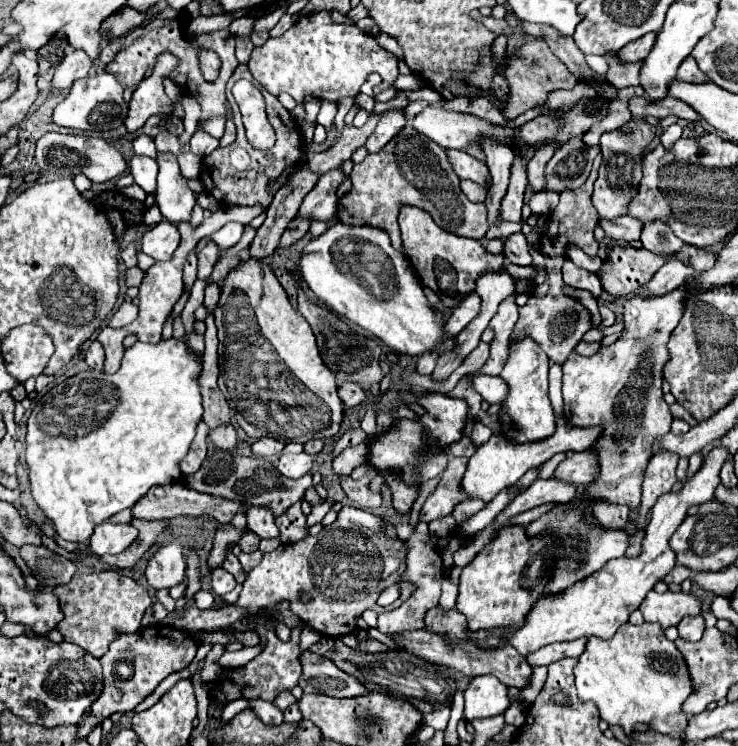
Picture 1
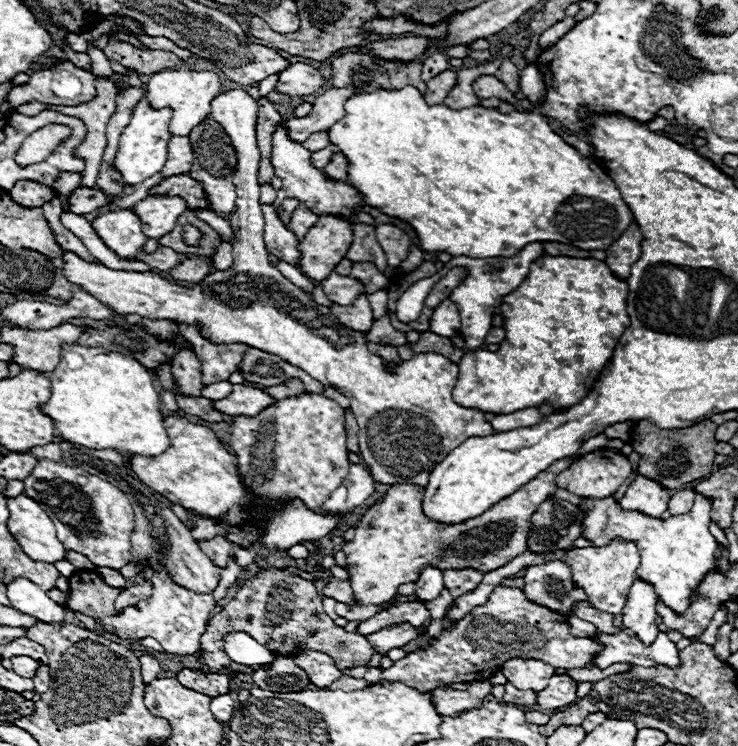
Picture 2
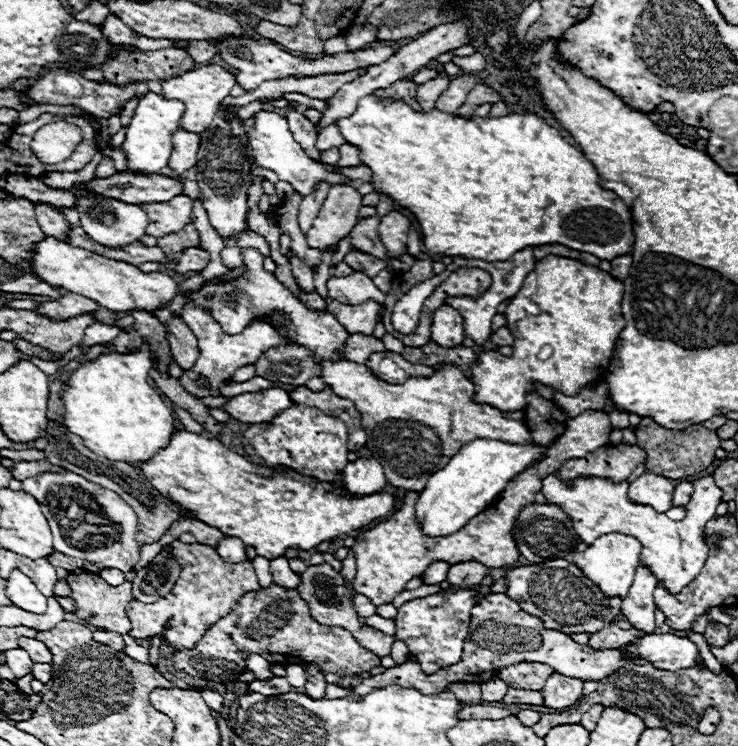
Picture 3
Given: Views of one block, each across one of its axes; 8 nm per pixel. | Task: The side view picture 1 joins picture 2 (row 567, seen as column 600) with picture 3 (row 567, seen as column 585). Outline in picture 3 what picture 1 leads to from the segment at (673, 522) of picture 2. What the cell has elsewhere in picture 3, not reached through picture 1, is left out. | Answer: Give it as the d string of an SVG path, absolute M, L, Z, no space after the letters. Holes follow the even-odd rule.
M712 472L698 478L694 482L694 494L688 502L686 518L680 522L670 520L666 514L656 512L652 506L634 504L628 500L628 482L614 484L608 478L574 478L574 482L560 480L558 474L550 474L542 480L542 494L548 504L560 506L574 522L574 530L578 538L586 544L592 544L600 534L632 534L634 538L640 538L642 544L642 556L640 564L650 566L650 570L656 574L658 580L664 582L664 586L674 594L680 592L704 566L708 558L708 548L704 542L704 524L714 518L718 504L722 502L722 488L716 486Z

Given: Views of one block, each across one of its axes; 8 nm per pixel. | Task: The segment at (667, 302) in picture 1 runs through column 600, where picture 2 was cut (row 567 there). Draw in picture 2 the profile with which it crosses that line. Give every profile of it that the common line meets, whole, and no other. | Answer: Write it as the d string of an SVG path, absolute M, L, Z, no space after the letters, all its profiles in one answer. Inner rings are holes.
M598 434L584 442L580 452L572 458L556 460L544 474L534 478L532 482L520 486L512 496L500 500L496 506L480 514L480 518L470 518L468 522L460 522L456 526L444 526L442 522L430 522L430 518L422 510L424 488L416 484L392 484L378 502L366 508L358 526L356 538L342 546L348 562L350 586L354 590L354 598L362 604L382 604L394 598L396 588L406 582L416 582L420 572L428 566L436 566L440 570L464 570L476 568L480 572L496 570L516 558L518 554L528 550L528 532L532 514L538 506L548 500L556 492L556 476L566 470L574 460L582 454L604 448L608 438Z

